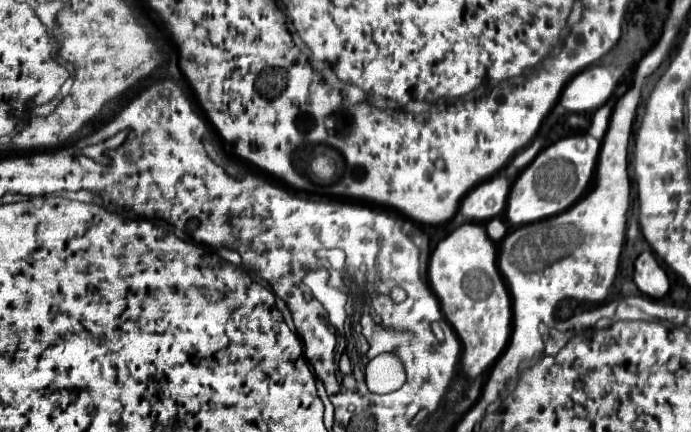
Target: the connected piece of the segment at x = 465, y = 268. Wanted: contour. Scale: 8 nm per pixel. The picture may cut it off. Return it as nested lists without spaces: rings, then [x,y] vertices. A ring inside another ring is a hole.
[[[464,223],[442,239],[430,255],[428,283],[440,301],[446,321],[462,343],[460,367],[464,377],[472,381],[494,365],[506,347],[512,329],[510,295],[496,267],[496,245],[486,235],[486,227]]]

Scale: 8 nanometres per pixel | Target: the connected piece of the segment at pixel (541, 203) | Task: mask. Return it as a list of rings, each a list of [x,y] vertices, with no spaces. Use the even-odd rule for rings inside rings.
[[[572,135],[564,137],[544,151],[538,153],[538,157],[518,175],[518,179],[510,187],[510,195],[506,201],[506,219],[512,225],[526,225],[534,223],[552,215],[558,215],[566,211],[570,205],[574,205],[586,191],[596,159],[600,151],[600,141],[590,135]]]

